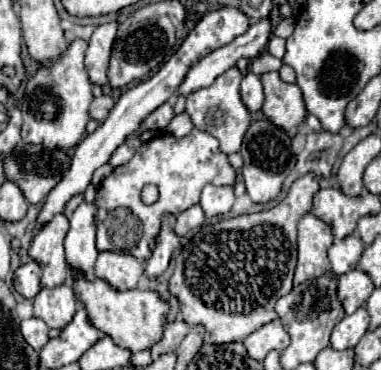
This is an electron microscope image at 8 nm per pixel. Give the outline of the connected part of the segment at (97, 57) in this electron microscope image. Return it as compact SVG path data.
M118 22L100 24L90 38L90 46L86 50L86 70L92 84L104 86L108 82L106 70L108 70L108 58L110 58L110 48L112 48L116 30L118 30Z

